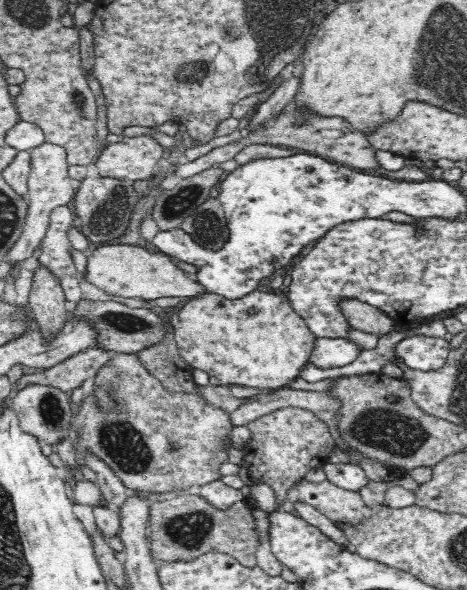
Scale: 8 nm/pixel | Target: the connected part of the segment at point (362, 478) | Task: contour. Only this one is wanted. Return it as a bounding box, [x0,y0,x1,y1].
[322,461,371,492]

